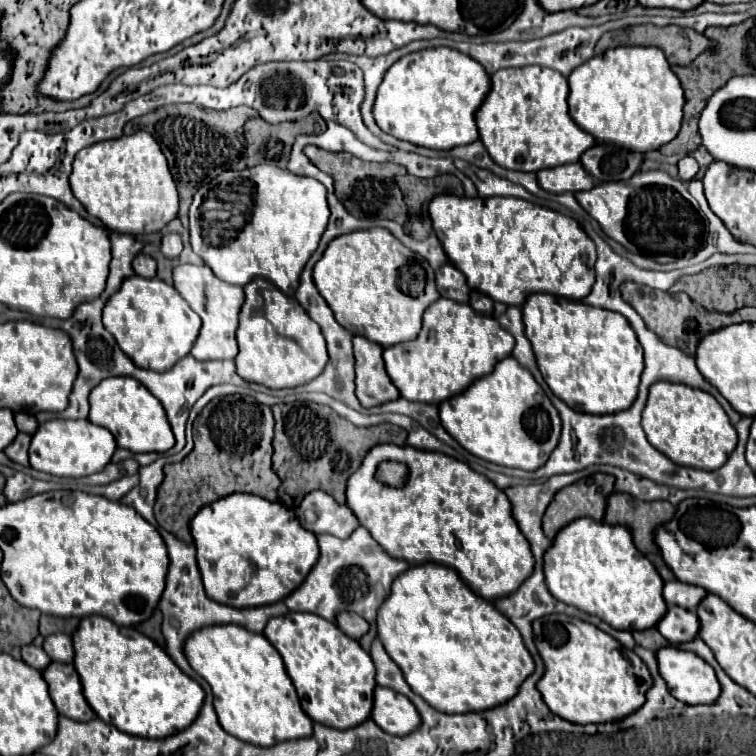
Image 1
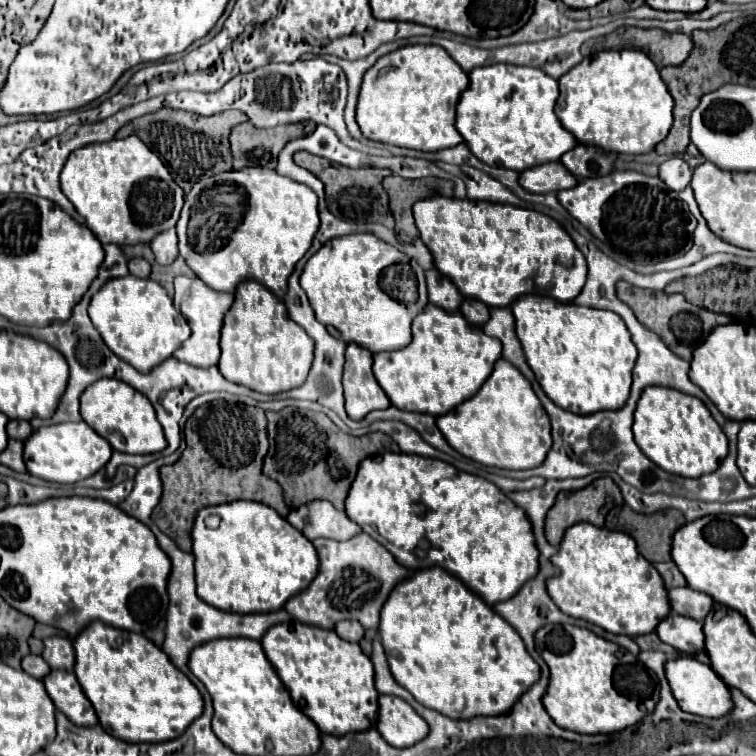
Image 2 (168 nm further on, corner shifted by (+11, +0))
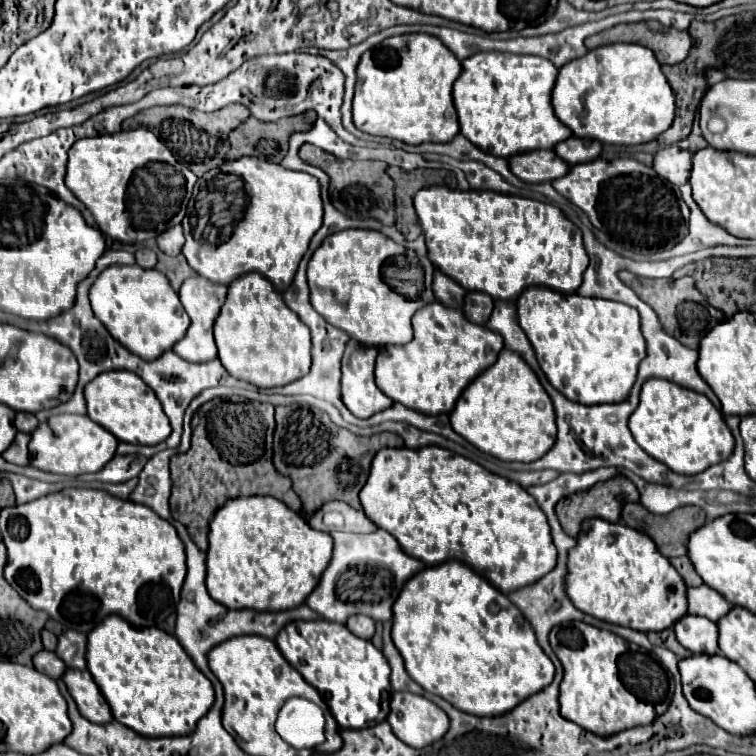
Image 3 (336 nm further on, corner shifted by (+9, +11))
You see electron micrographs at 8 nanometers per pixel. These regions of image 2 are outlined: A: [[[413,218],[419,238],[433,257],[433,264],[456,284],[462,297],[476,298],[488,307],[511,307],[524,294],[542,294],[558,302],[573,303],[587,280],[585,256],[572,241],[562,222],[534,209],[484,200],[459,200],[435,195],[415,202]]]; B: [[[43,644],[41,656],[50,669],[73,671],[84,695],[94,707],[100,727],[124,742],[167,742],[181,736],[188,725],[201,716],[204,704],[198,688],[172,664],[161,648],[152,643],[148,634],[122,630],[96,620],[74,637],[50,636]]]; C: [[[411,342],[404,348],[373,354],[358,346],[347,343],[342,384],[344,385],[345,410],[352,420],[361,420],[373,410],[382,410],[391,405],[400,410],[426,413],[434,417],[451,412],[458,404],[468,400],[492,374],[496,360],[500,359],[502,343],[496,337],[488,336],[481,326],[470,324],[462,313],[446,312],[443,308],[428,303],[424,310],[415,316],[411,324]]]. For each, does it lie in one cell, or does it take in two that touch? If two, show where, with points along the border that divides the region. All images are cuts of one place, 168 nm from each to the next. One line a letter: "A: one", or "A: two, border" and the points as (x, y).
A: one
B: two, border (71, 637), (72, 650), (74, 652), (73, 670)
C: two, border (373, 355), (371, 365), (373, 375), (391, 404)

